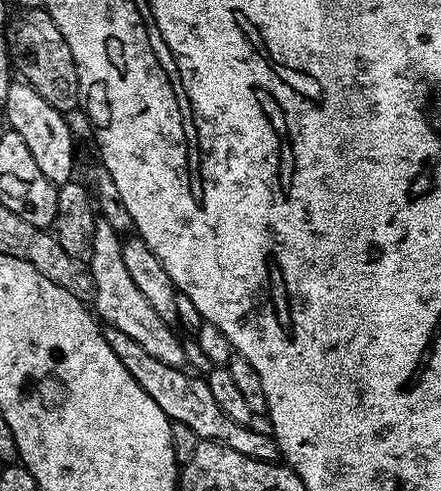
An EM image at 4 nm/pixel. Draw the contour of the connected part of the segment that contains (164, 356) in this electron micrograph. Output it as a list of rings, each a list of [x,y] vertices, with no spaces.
[[[104,218],[97,219],[94,246],[87,258],[88,271],[94,278],[94,312],[107,327],[122,330],[126,338],[134,338],[146,354],[158,358],[158,362],[166,362],[166,366],[184,368],[184,348],[175,336],[173,325],[162,322],[153,308],[146,303],[146,298],[139,292],[138,286],[130,279],[126,270],[126,261],[122,259],[122,236],[112,229],[112,224]]]

